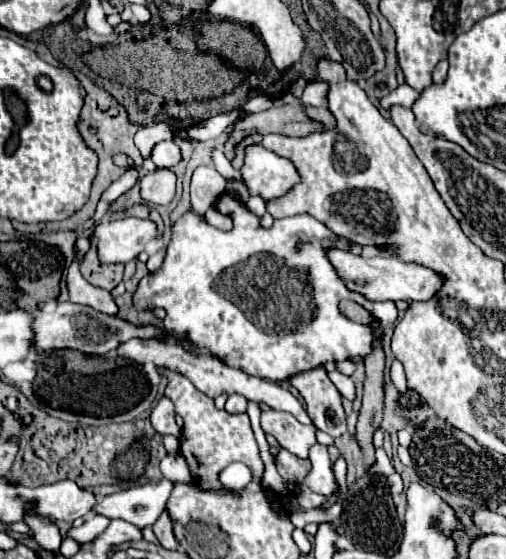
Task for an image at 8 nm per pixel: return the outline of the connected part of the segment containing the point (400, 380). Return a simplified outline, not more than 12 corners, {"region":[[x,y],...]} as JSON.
{"region":[[399,361],[391,365],[391,379],[399,393],[407,391],[403,365]]}

